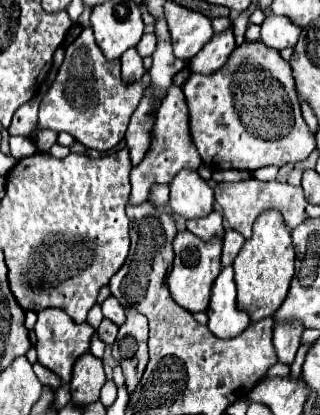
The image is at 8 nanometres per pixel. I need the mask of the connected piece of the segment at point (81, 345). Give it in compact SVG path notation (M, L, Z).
M48 309L48 311L40 311L38 313L38 321L36 321L34 333L36 333L36 339L38 339L38 345L36 345L38 361L46 369L56 373L60 377L62 385L66 385L70 381L72 367L74 367L76 359L90 351L90 339L94 335L94 329L88 323L84 323L84 325L72 323L72 319L68 319L68 315L64 315L64 311Z

